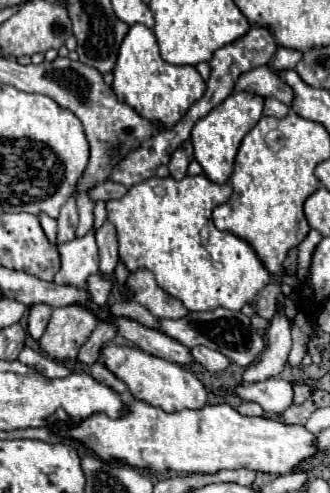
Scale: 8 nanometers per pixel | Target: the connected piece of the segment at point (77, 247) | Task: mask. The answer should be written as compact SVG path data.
M95 229L85 237L56 244L60 254L61 271L55 275L55 285L73 285L83 289L89 275L99 273L99 255L95 245Z

